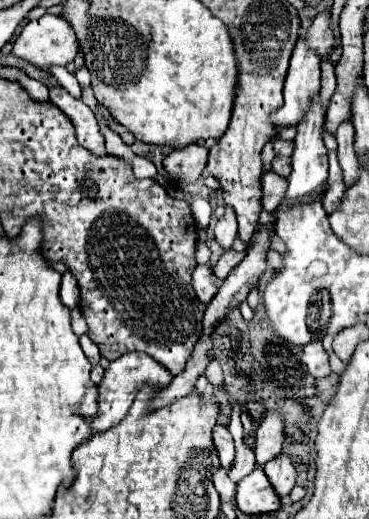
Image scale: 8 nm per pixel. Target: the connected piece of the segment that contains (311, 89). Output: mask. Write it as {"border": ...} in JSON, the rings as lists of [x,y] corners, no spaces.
{"border":[[[304,37],[298,39],[290,69],[284,83],[284,105],[270,113],[274,127],[298,125],[312,105],[314,95],[320,91],[320,59],[312,49],[304,49]]]}

